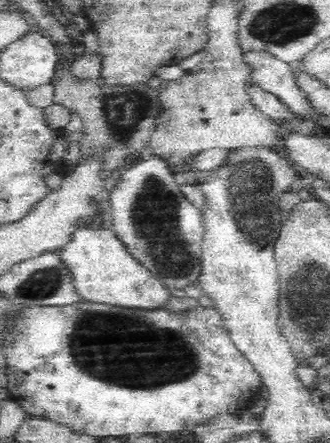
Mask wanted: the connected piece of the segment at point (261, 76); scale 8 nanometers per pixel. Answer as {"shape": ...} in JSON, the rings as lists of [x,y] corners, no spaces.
{"shape":[[[257,50],[246,52],[244,60],[252,67],[256,85],[262,90],[279,97],[295,114],[313,114],[288,63],[271,57],[266,51]]]}

